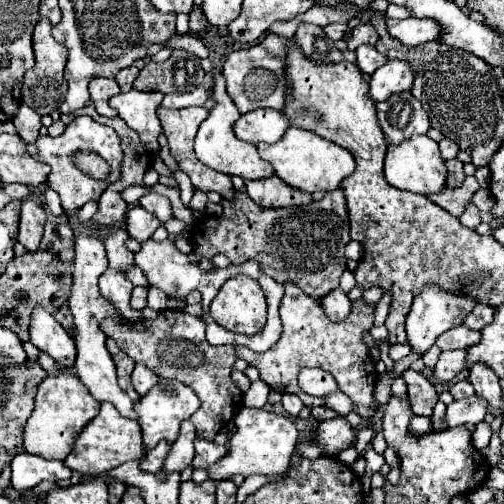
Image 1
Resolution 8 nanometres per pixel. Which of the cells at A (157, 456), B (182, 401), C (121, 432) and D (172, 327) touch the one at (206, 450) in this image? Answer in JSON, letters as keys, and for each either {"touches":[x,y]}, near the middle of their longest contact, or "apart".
{"A":"apart","B":"apart","C":"apart","D":{"touches":[204,438]}}

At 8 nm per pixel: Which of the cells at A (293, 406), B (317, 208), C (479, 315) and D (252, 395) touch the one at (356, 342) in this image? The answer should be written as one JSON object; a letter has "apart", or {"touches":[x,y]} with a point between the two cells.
{"A":{"touches":[297,395]},"B":{"touches":[301,289]},"C":"apart","D":{"touches":[265,383]}}

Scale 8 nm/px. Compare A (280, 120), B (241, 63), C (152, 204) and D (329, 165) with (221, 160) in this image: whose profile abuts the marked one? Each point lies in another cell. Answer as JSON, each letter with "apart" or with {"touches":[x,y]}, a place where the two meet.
{"A":{"touches":[237,136]},"B":{"touches":[229,95]},"C":"apart","D":{"touches":[265,160]}}

